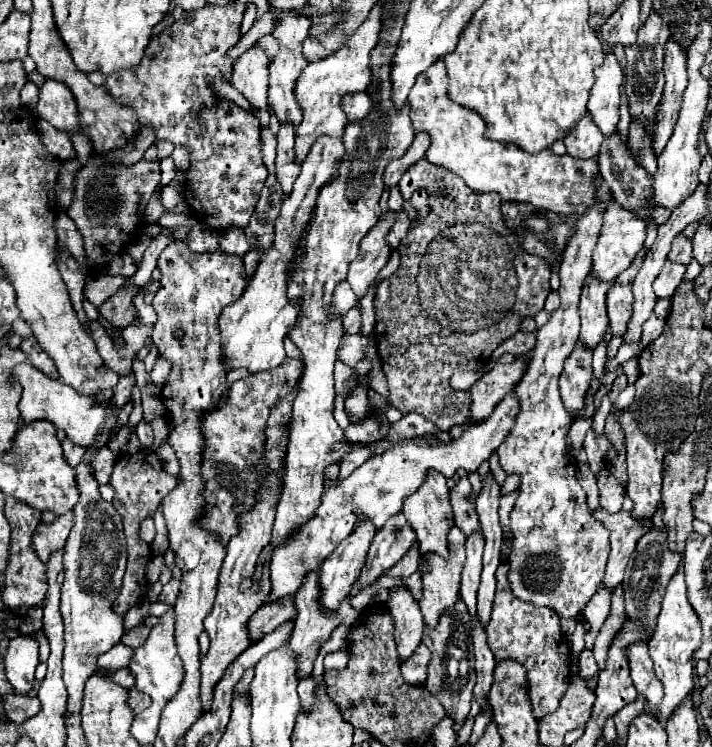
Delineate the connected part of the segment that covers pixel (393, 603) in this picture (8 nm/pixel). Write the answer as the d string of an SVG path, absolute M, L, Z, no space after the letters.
M396 586L396 588L390 588L386 610L394 614L394 640L396 640L400 658L406 660L422 640L424 620L418 610L418 602L404 586Z

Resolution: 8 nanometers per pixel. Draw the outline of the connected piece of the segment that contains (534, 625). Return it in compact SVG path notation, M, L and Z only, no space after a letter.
M508 562L498 566L496 570L496 598L494 598L494 608L492 608L492 620L486 626L488 646L494 652L496 660L514 658L526 666L534 716L542 718L558 708L560 698L568 690L570 650L568 650L568 644L564 644L566 640L560 632L558 614L554 614L554 610L550 608L514 598L514 594L510 594L510 582L506 574L508 574Z

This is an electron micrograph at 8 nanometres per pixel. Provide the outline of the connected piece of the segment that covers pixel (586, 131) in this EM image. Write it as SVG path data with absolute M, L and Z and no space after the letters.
M584 114L584 118L578 120L578 126L574 126L574 130L570 130L570 134L562 138L562 142L570 156L594 158L600 150L602 132L594 126L594 122L590 122L590 114Z

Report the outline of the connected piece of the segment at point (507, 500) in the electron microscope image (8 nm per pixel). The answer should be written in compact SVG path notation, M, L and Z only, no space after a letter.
M518 490L510 492L510 494L502 494L502 498L500 498L500 524L502 524L502 530L508 532L508 536L512 536L510 534L510 524L508 524L508 514L514 506L516 498L518 498Z

